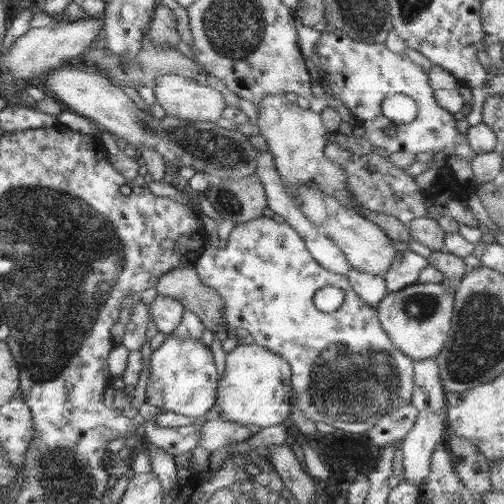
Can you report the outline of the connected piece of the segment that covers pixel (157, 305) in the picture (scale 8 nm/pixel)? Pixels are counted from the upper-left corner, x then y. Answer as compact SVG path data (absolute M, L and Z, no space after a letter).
M157 294L150 304L150 315L156 324L158 333L168 336L182 323L185 306L175 297Z

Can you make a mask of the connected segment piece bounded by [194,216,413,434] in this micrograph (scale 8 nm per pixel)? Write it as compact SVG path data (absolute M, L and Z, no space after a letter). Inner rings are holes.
M264 216L251 221L237 223L233 230L230 231L225 247L218 248L212 244L205 246L199 258L195 259L194 267L199 280L205 284L205 286L213 288L213 290L219 294L219 298L223 300L223 314L225 314L227 327L231 331L235 328L247 330L256 345L269 349L269 351L277 354L277 356L283 357L283 360L287 361L291 372L291 388L296 397L296 410L301 412L307 420L311 420L311 422L314 423L324 422L325 424L329 424L329 426L333 426L333 428L337 428L339 431L345 430L345 432L357 432L357 434L361 434L361 432L366 432L369 427L373 426L373 424L379 420L379 417L385 416L393 412L396 408L410 403L413 386L412 360L409 360L408 356L405 356L403 352L397 350L397 348L391 344L389 336L383 332L380 326L376 309L366 305L359 296L357 296L357 293L353 292L353 289L349 286L347 275L335 274L317 264L309 254L309 251L305 248L304 242L299 239L299 236L289 224L285 222L279 224L279 222L275 222L272 218ZM322 286L335 286L335 288L339 288L339 290L343 292L343 301L335 311L329 313L321 312L315 309L315 306L311 302L311 297L315 290Z

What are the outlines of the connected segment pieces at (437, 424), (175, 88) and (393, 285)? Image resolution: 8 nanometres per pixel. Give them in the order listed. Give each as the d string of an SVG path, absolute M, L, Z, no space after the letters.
M427 410L417 412L411 430L400 442L403 467L400 478L405 478L405 482L417 488L423 484L429 474L431 452L436 445L442 443L441 436L445 428L443 417Z
M179 75L161 76L157 82L156 102L167 115L195 122L214 122L223 116L226 102L217 89Z
M409 249L403 252L395 251L395 257L389 269L382 276L385 281L385 290L397 291L416 283L417 276L425 265L427 265L427 259Z

